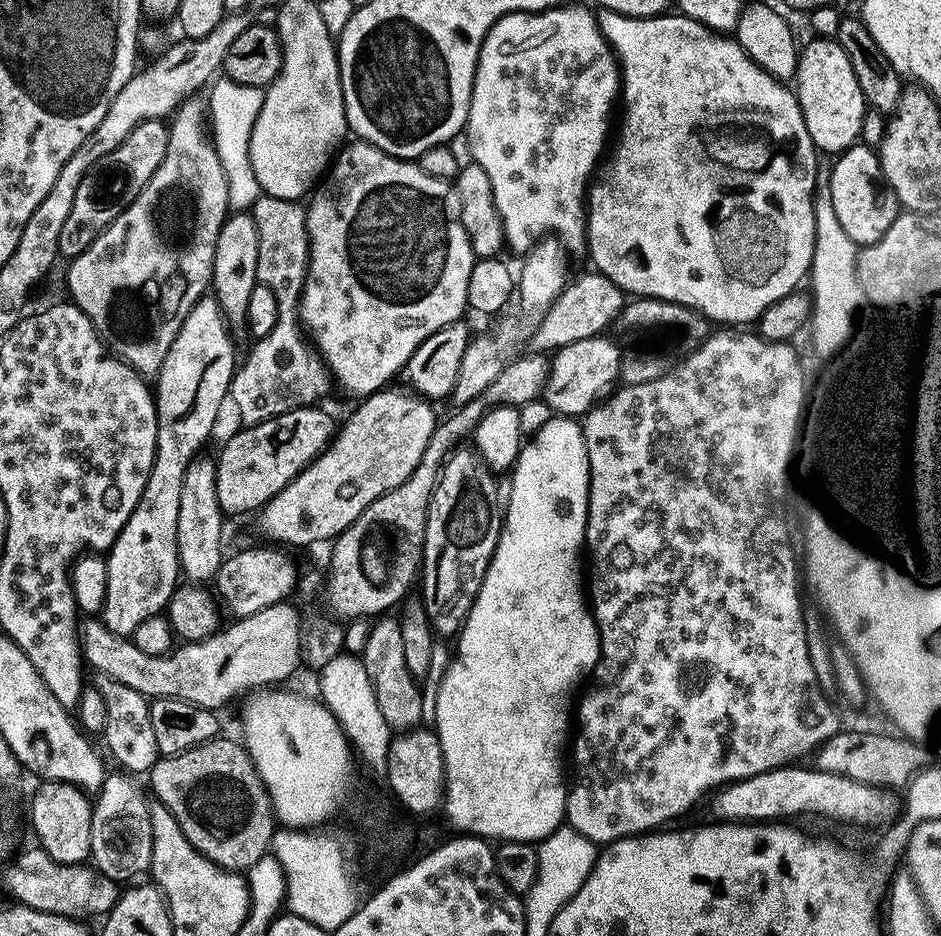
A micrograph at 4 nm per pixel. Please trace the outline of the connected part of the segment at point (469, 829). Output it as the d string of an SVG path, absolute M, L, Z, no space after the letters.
M552 418L556 420L548 420L540 428L540 433L536 437L529 439L524 447L520 450L520 459L516 461L514 471L511 473L512 479L512 493L508 496L508 508L506 507L506 515L504 517L504 524L500 534L500 541L497 544L497 550L493 554L492 564L485 574L484 584L481 590L475 596L472 605L472 613L468 616L468 621L464 624L464 629L460 632L460 645L456 648L456 661L448 668L448 673L444 676L444 681L440 684L440 689L436 692L436 728L434 727L435 735L440 741L442 746L442 754L444 755L444 803L442 805L443 815L448 815L448 820L457 829L455 830L460 834L467 834L469 836L479 836L481 840L489 842L507 842L531 844L533 846L539 845L541 842L548 839L548 837L555 834L562 825L565 823L567 815L568 804L568 789L569 785L566 783L566 776L564 780L564 747L568 744L568 727L573 727L574 724L574 696L572 700L572 691L576 688L576 683L584 676L584 668L588 670L595 669L596 665L600 662L600 631L596 625L596 618L590 611L589 601L586 599L585 589L582 587L582 568L580 572L580 556L582 560L582 553L586 548L586 541L588 538L588 499L590 498L590 486L592 485L592 475L590 474L590 454L586 446L586 438L584 437L584 429L575 419L572 418Z

